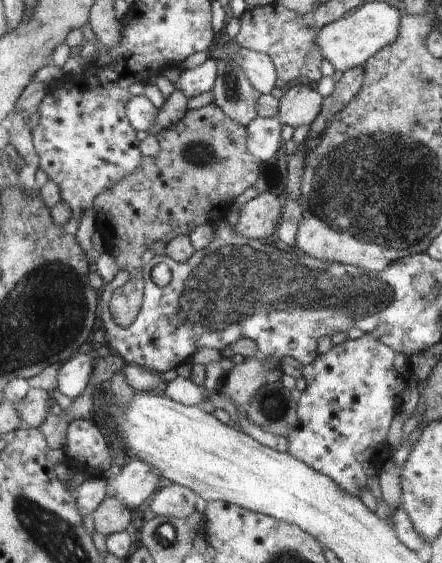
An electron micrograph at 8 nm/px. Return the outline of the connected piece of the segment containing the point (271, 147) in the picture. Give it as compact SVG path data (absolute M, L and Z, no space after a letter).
M257 115L247 124L247 149L261 161L270 160L281 148L280 131L283 124L279 117L261 117Z

